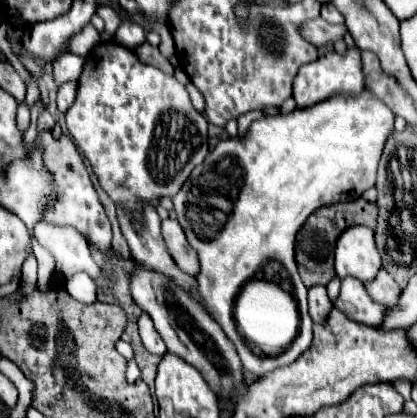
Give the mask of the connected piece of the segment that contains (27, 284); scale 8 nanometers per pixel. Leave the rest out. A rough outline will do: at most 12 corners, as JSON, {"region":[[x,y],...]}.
{"region":[[30,252],[24,266],[22,292],[36,284],[36,256]]}

